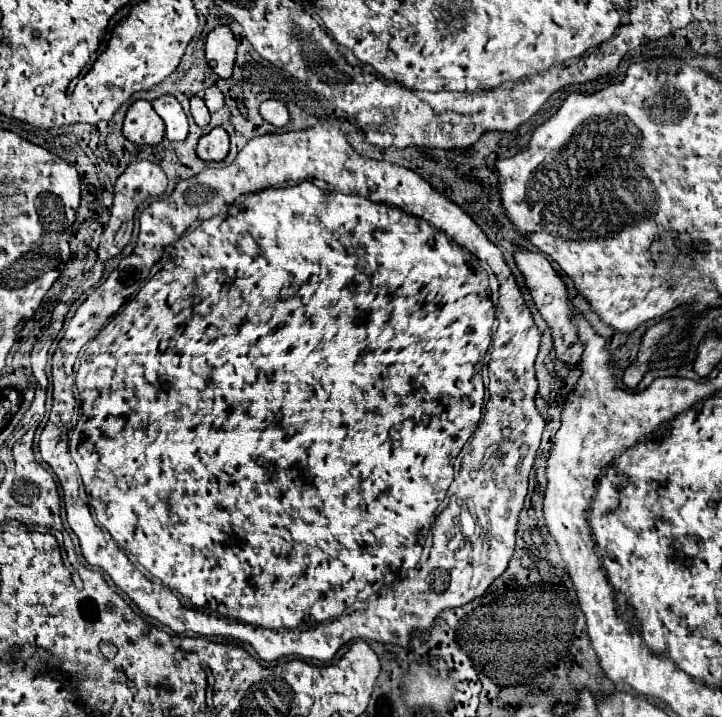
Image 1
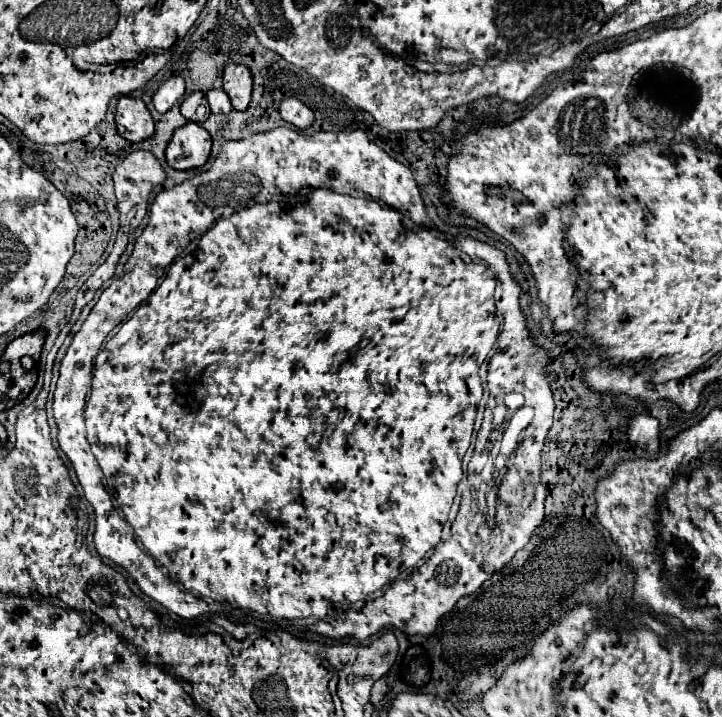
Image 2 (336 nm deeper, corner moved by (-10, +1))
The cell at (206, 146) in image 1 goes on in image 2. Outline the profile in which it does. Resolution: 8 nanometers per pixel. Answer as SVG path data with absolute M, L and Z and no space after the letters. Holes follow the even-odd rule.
M188 122L184 128L178 128L166 148L166 160L176 170L200 168L208 162L212 152L212 138L196 122Z

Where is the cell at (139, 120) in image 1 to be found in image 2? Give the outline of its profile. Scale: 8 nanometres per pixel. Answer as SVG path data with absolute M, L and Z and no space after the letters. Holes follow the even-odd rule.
M122 96L116 108L118 134L130 142L140 142L154 136L154 122L150 110L140 98Z

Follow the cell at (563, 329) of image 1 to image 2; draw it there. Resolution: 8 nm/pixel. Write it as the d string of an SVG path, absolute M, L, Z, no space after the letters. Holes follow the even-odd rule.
M634 414L628 418L628 440L632 444L642 446L648 452L656 452L660 448L658 432L660 432L658 420L648 414Z

